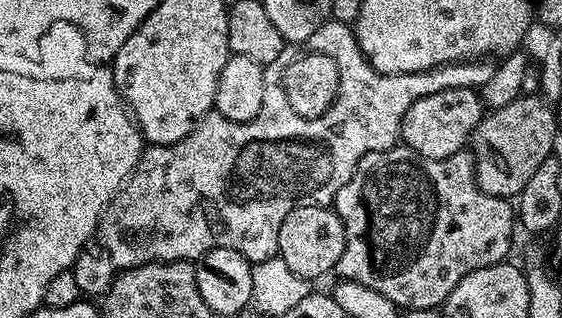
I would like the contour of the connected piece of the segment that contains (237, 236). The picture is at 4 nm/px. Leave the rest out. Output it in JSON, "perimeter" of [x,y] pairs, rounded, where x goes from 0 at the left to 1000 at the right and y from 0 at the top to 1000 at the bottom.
{"perimeter":[[[582,60],[552,116],[559,126],[559,154],[580,154],[580,167],[587,167],[587,179],[594,179],[594,192],[601,192],[601,217],[609,217],[609,318],[601,318],[601,343],[594,343],[594,355],[587,355],[587,368],[573,368],[573,381],[537,381],[537,368],[523,368],[523,355],[516,355],[516,343],[509,343],[509,305],[502,305],[502,267],[495,267],[495,230],[502,230],[502,204],[509,204],[509,167],[502,154],[498,173],[491,173],[491,186],[484,186],[484,198],[470,214],[470,336],[463,336],[463,362],[456,362],[456,374],[448,374],[441,387],[420,387],[413,374],[399,374],[399,362],[391,362],[386,349],[375,349],[340,418],[327,425],[327,437],[304,456],[262,453],[254,465],[246,522],[238,528],[238,547],[231,553],[230,569],[219,582],[215,601],[206,610],[196,648],[185,664],[174,720],[164,748],[165,764],[155,770],[135,814],[128,855],[141,925],[160,940],[180,937],[196,912],[196,893],[205,871],[222,846],[240,846],[279,821],[351,827],[358,821],[363,799],[384,777],[406,777],[427,789],[427,802],[434,802],[448,827],[493,808],[498,701],[505,701],[512,664],[536,645],[593,648],[594,619],[605,601],[605,588],[612,588],[612,575],[619,575],[619,563],[626,563],[626,550],[633,538],[641,500],[648,500],[648,487],[655,487],[662,475],[683,475],[710,453],[719,362],[726,362],[726,343],[733,336],[733,324],[740,324],[740,311],[754,311],[754,299],[776,299],[776,286],[792,280],[856,283],[858,267],[868,261],[868,248],[875,248],[875,223],[881,211],[877,189],[838,186],[806,192],[802,204],[785,204],[774,217],[763,217],[758,230],[678,230],[669,223],[669,211],[662,211],[662,198],[648,173],[644,151],[637,145],[637,119],[632,116],[628,88],[617,69]]]}

